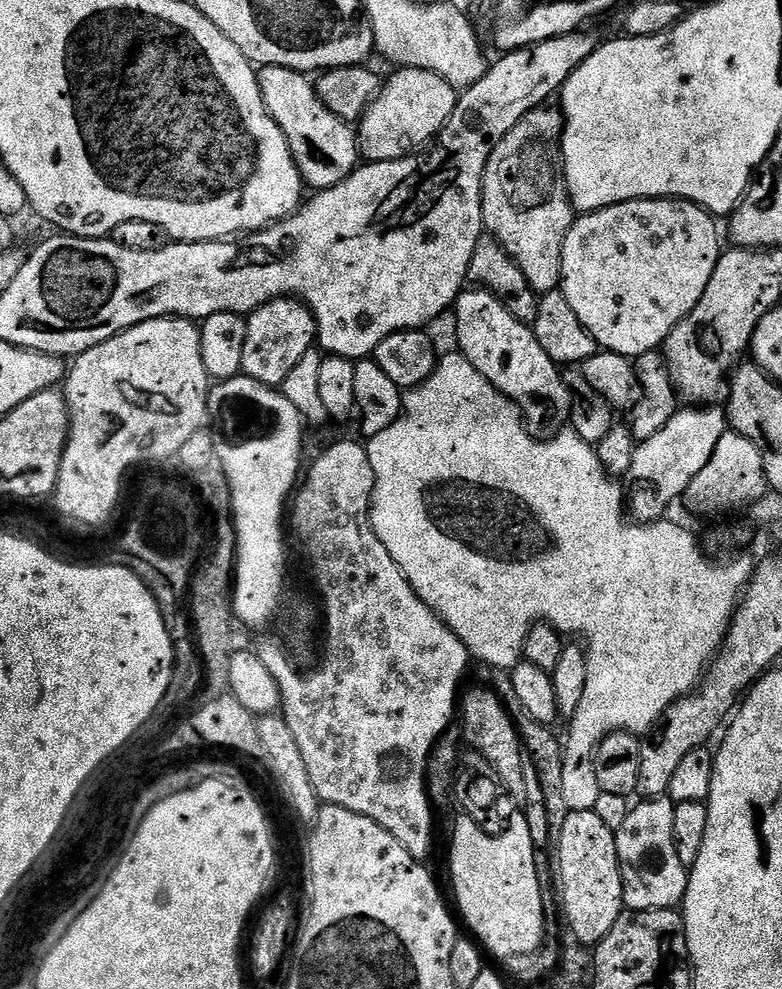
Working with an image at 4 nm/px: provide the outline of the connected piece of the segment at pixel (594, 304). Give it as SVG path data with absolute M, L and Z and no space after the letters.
M627 200L621 204L615 204L609 208L603 208L597 212L589 212L573 219L572 229L566 234L566 242L562 246L562 278L560 279L560 288L564 293L566 302L570 302L574 314L578 314L578 322L586 326L586 330L596 339L597 345L603 351L613 352L619 356L635 358L655 352L663 345L664 339L698 306L702 294L706 294L706 286L710 286L710 274L714 274L714 266L718 266L722 245L720 245L720 232L716 229L718 224L717 217L712 213L699 208L698 205L692 204L689 200Z

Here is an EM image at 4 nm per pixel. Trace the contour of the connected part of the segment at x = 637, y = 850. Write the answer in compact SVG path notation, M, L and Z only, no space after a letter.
M644 798L633 807L626 822L616 832L616 849L620 873L624 883L624 907L633 912L646 910L675 909L683 901L688 889L689 869L682 866L678 850L674 850L674 810L676 805L667 798Z

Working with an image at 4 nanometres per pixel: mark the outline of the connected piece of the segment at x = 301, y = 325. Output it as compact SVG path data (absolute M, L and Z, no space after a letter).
M295 298L271 300L253 312L247 313L246 346L242 349L243 375L266 386L279 389L290 378L290 370L302 362L306 353L316 344L316 319L303 302Z

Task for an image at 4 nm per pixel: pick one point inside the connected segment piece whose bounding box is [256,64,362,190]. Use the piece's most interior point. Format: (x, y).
(326, 149)

